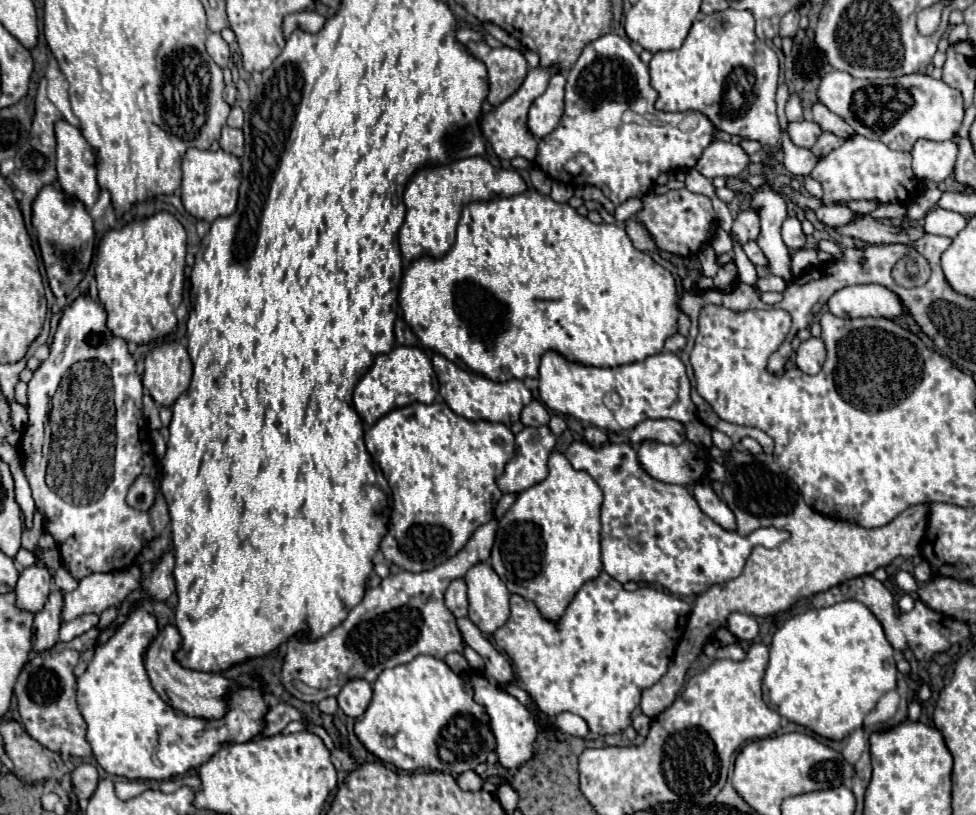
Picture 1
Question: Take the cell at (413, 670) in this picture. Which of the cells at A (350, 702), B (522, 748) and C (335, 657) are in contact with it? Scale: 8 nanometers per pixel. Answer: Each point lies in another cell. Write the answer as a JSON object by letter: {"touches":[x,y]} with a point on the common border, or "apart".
{"A":{"touches":[369,703]},"B":{"touches":[486,710]},"C":{"touches":[407,662]}}

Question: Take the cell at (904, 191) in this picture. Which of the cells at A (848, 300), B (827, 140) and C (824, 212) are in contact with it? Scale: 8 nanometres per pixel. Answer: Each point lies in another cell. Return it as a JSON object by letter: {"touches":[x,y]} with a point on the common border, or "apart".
{"A":"apart","B":{"touches":[832,149]},"C":{"touches":[835,204]}}

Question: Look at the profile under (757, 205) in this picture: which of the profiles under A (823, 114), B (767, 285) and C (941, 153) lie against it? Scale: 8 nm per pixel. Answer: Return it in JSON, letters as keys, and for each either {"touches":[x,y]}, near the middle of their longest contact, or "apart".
{"A":"apart","B":{"touches":[780,276]},"C":"apart"}

